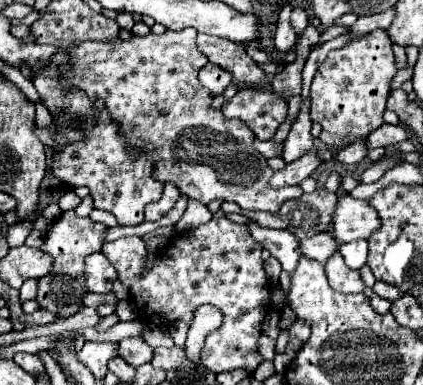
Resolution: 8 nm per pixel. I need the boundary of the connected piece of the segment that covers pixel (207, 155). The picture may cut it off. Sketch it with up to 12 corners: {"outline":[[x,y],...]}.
{"outline":[[195,28],[79,42],[105,100],[157,180],[277,214],[253,130],[209,106]]}

